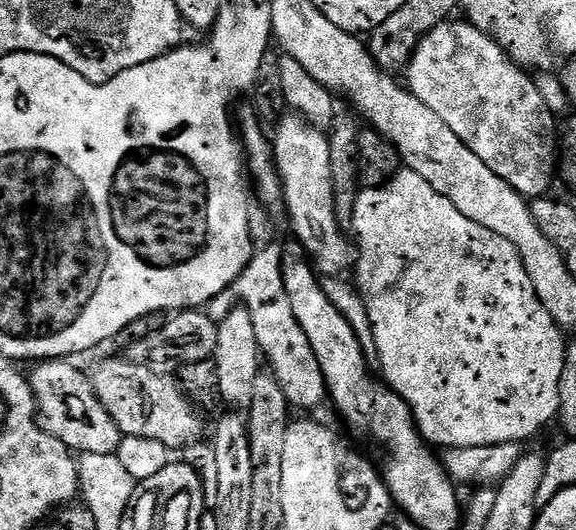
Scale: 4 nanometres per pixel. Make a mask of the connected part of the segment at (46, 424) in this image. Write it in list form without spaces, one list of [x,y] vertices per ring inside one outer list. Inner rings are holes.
[[[41,361],[28,376],[33,388],[33,400],[37,403],[37,413],[41,428],[52,439],[59,440],[73,453],[114,454],[121,441],[122,433],[111,421],[111,413],[103,409],[88,374],[85,375],[69,361]]]

